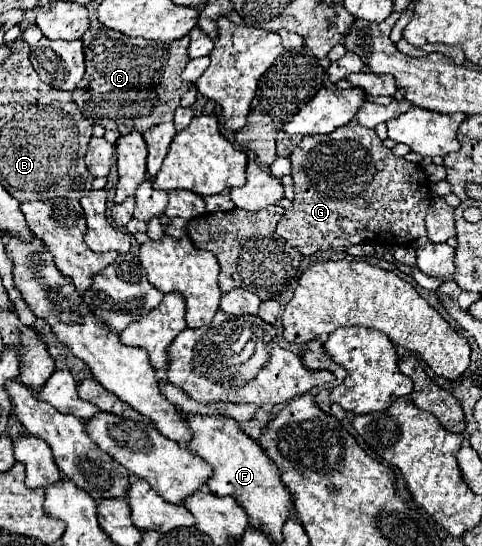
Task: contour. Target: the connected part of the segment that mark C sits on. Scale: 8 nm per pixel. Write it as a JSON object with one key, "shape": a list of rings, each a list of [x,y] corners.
{"shape":[[[90,27],[82,37],[86,73],[72,93],[78,109],[92,125],[102,125],[122,135],[132,131],[146,133],[154,125],[172,121],[180,97],[190,89],[180,79],[188,63],[188,43],[190,37],[186,35],[162,47],[152,47],[144,39],[132,39],[114,29]]]}

